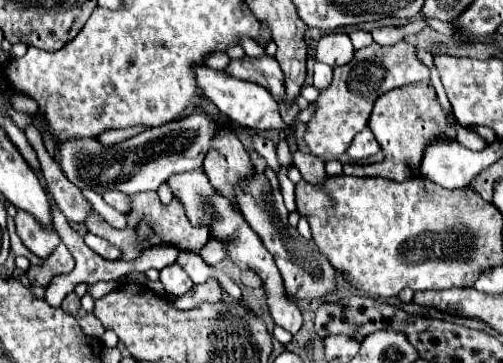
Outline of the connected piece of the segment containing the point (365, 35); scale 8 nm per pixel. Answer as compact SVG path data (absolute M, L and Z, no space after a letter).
M358 29L358 31L352 31L350 33L350 39L352 39L352 43L354 43L354 47L356 49L362 49L362 47L368 47L368 45L372 45L372 35L368 33L368 31L362 31L362 29Z

